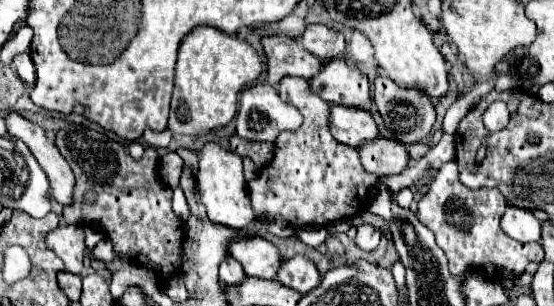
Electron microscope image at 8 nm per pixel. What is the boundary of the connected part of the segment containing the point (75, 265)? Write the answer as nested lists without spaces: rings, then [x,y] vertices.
[[[79,225],[59,227],[47,235],[47,245],[53,249],[61,261],[65,263],[67,271],[73,275],[81,275],[83,261],[85,261],[85,235]]]

